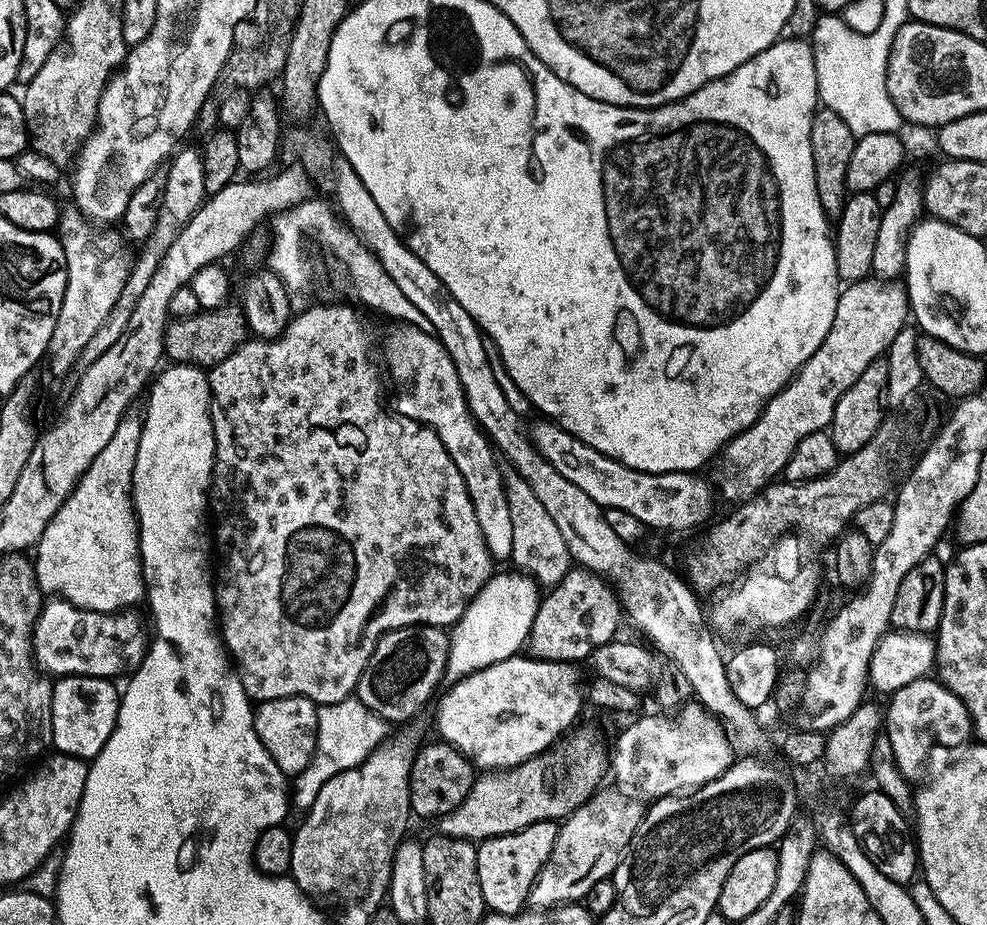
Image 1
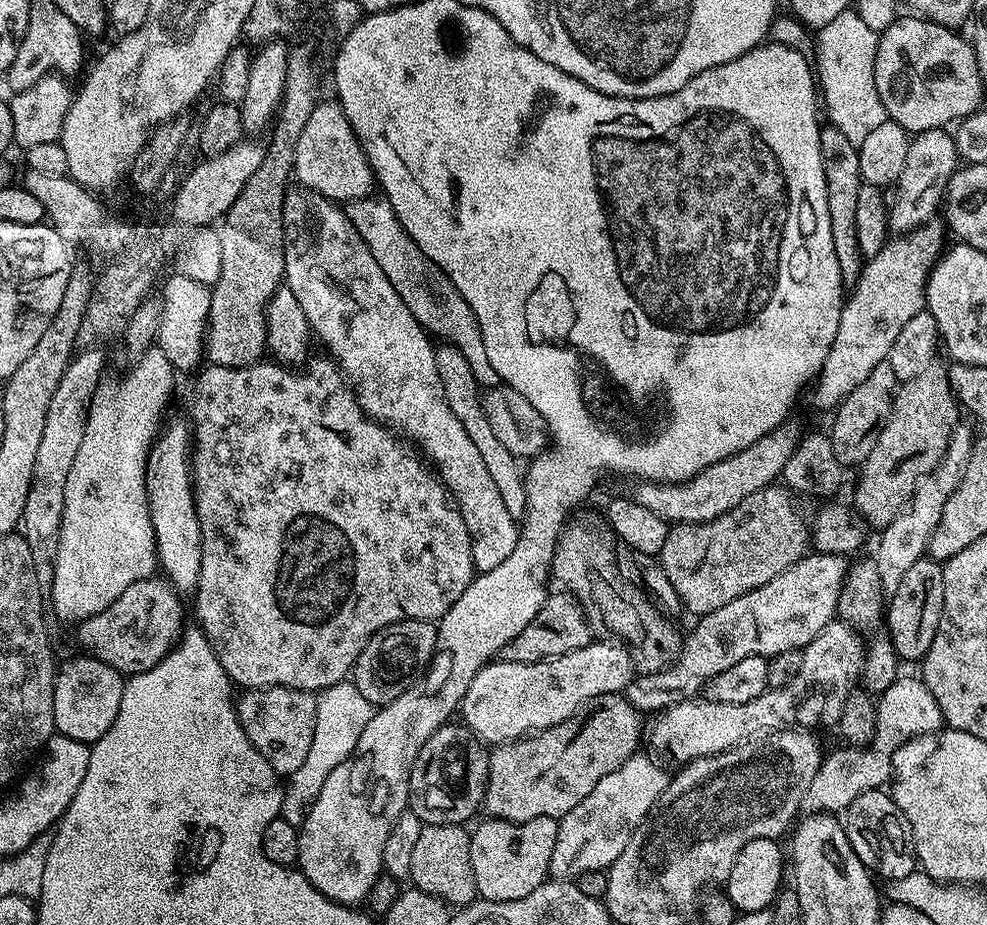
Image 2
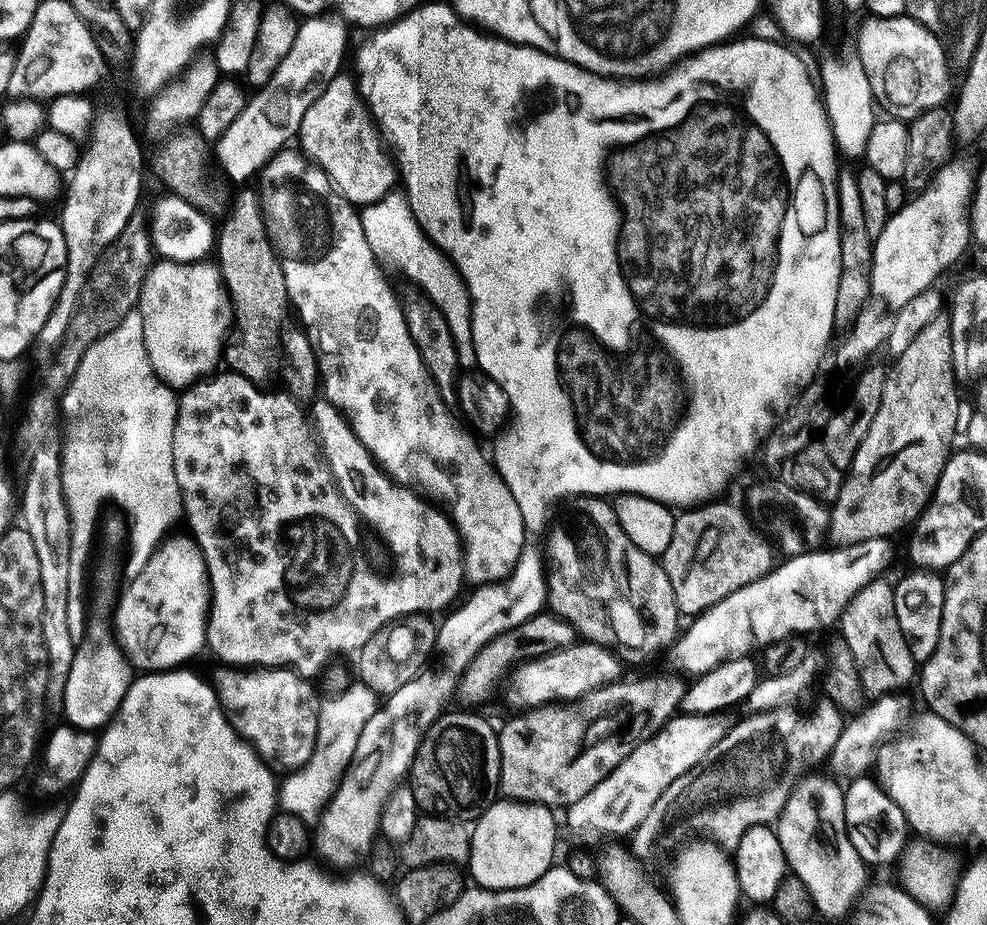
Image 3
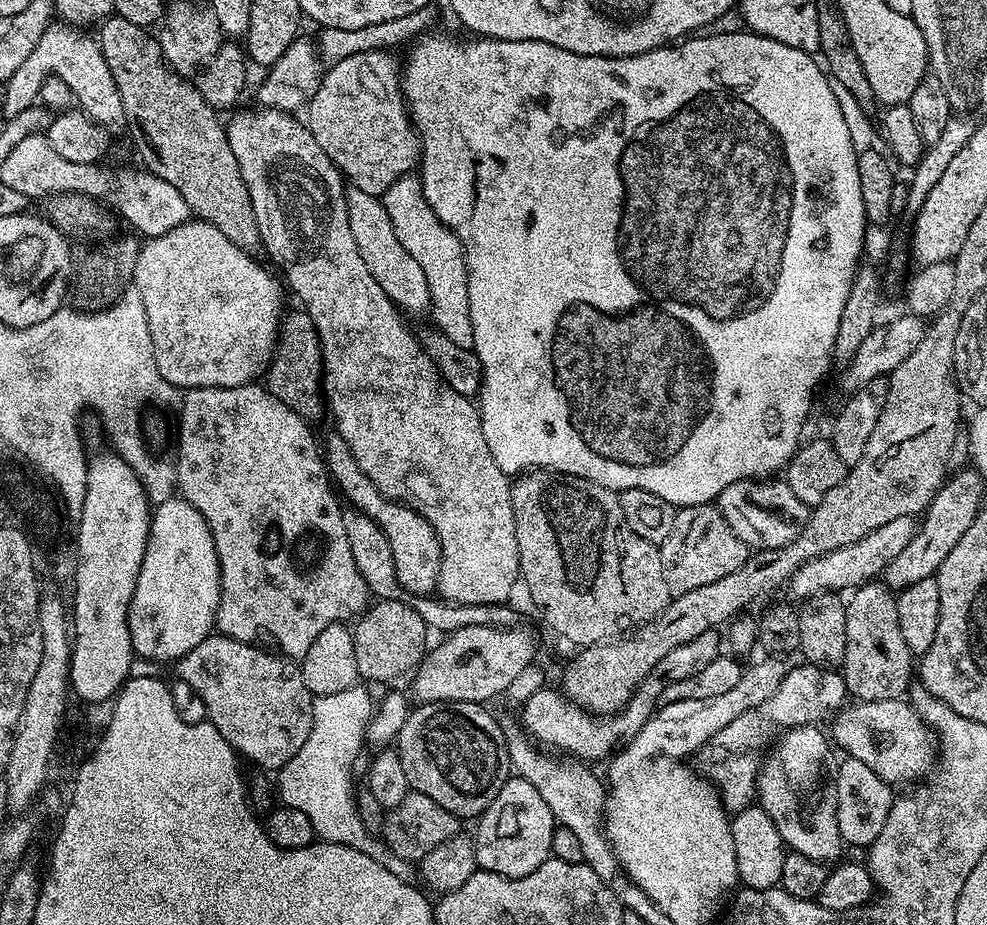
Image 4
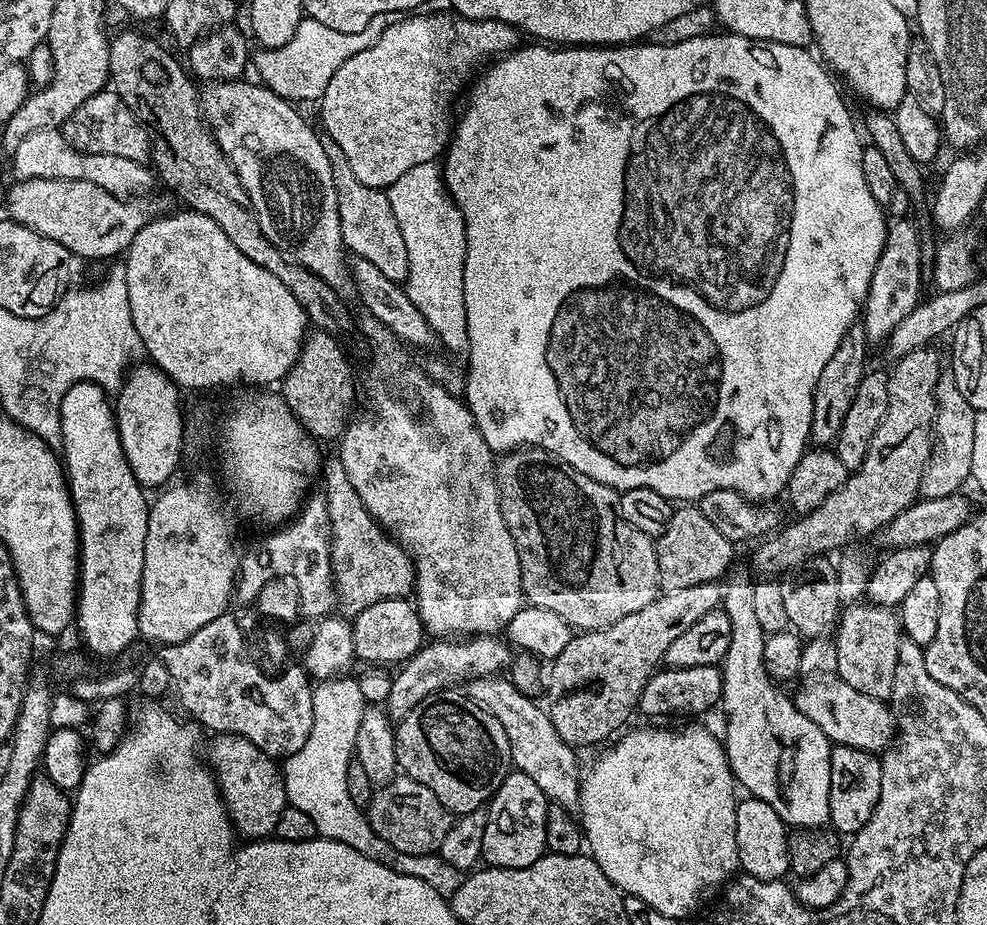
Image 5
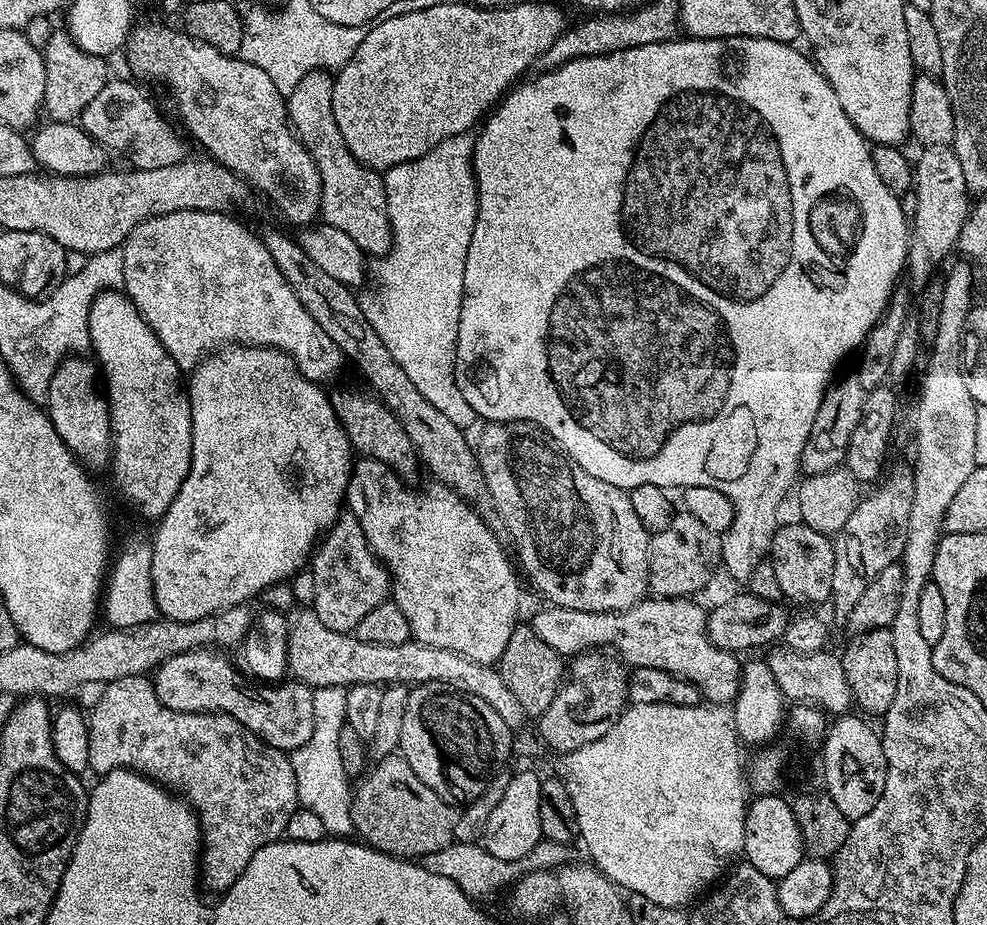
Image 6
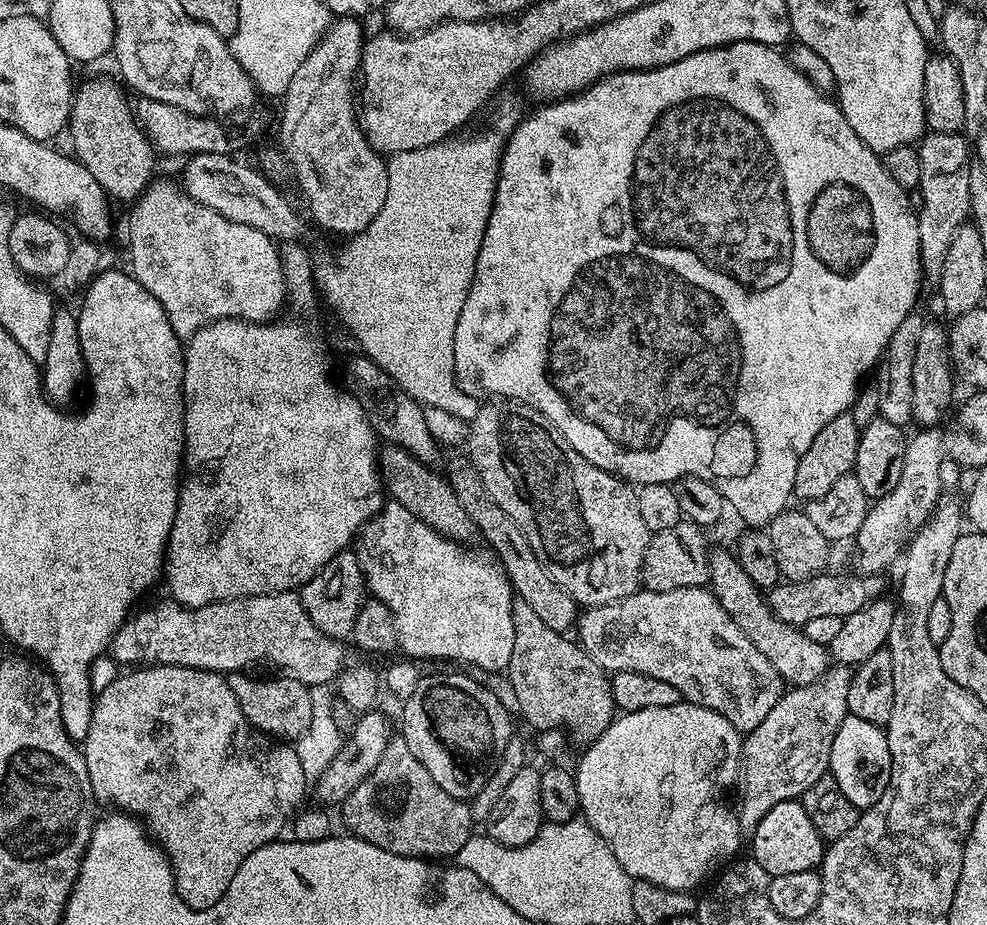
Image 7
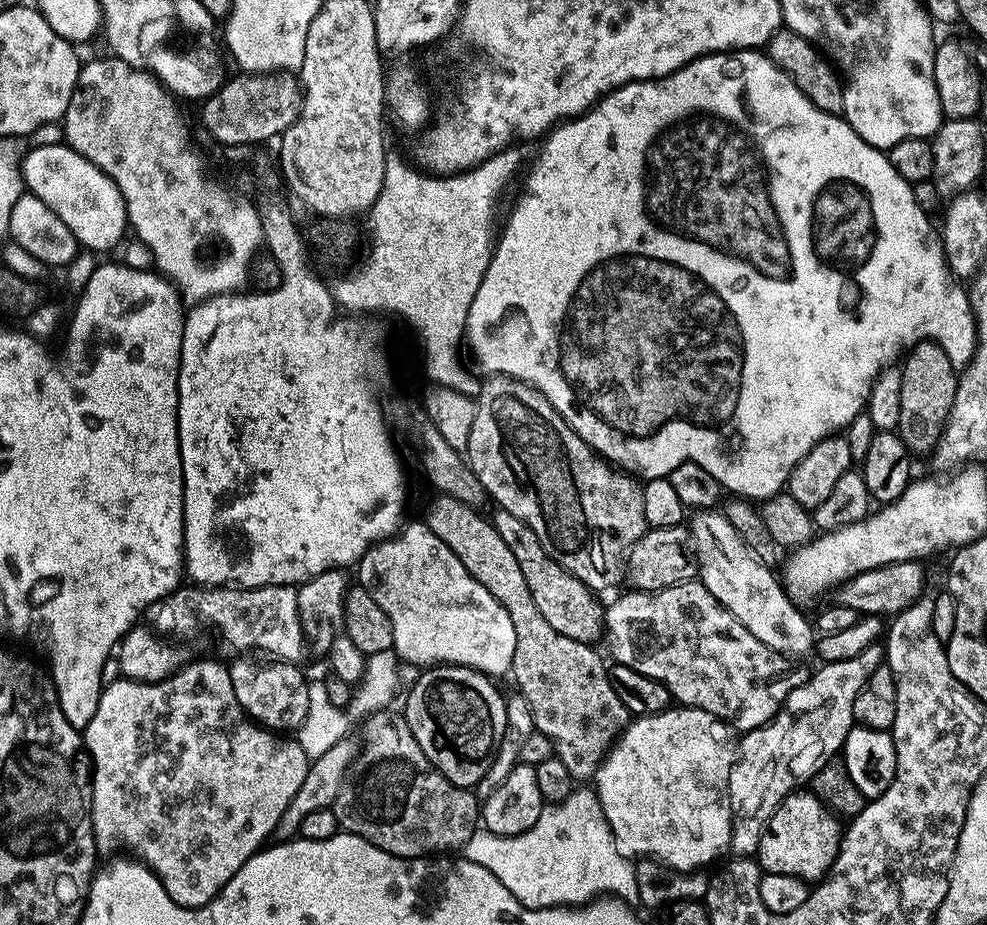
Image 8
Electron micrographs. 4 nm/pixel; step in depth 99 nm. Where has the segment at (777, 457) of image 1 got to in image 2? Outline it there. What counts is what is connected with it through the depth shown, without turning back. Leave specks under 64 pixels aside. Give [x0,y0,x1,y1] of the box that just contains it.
[812,218,945,409]

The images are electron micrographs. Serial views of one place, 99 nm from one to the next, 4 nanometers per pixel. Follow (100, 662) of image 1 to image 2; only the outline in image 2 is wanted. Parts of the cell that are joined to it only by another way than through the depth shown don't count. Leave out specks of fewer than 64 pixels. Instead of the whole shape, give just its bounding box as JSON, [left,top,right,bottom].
[76,578,182,674]

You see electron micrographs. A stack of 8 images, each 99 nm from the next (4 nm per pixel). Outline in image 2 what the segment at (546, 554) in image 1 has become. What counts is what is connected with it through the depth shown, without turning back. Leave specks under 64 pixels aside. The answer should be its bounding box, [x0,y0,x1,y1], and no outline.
[436,342,528,522]

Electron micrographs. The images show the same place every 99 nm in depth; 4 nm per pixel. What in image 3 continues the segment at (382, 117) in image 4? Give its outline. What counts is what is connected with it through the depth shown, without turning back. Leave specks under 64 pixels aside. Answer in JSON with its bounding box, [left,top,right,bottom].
[298,74,397,206]

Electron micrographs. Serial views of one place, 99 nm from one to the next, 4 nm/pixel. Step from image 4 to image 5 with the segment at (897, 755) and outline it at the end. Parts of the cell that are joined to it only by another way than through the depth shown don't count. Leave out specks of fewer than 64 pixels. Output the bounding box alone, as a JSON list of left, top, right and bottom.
[795,678,898,754]

